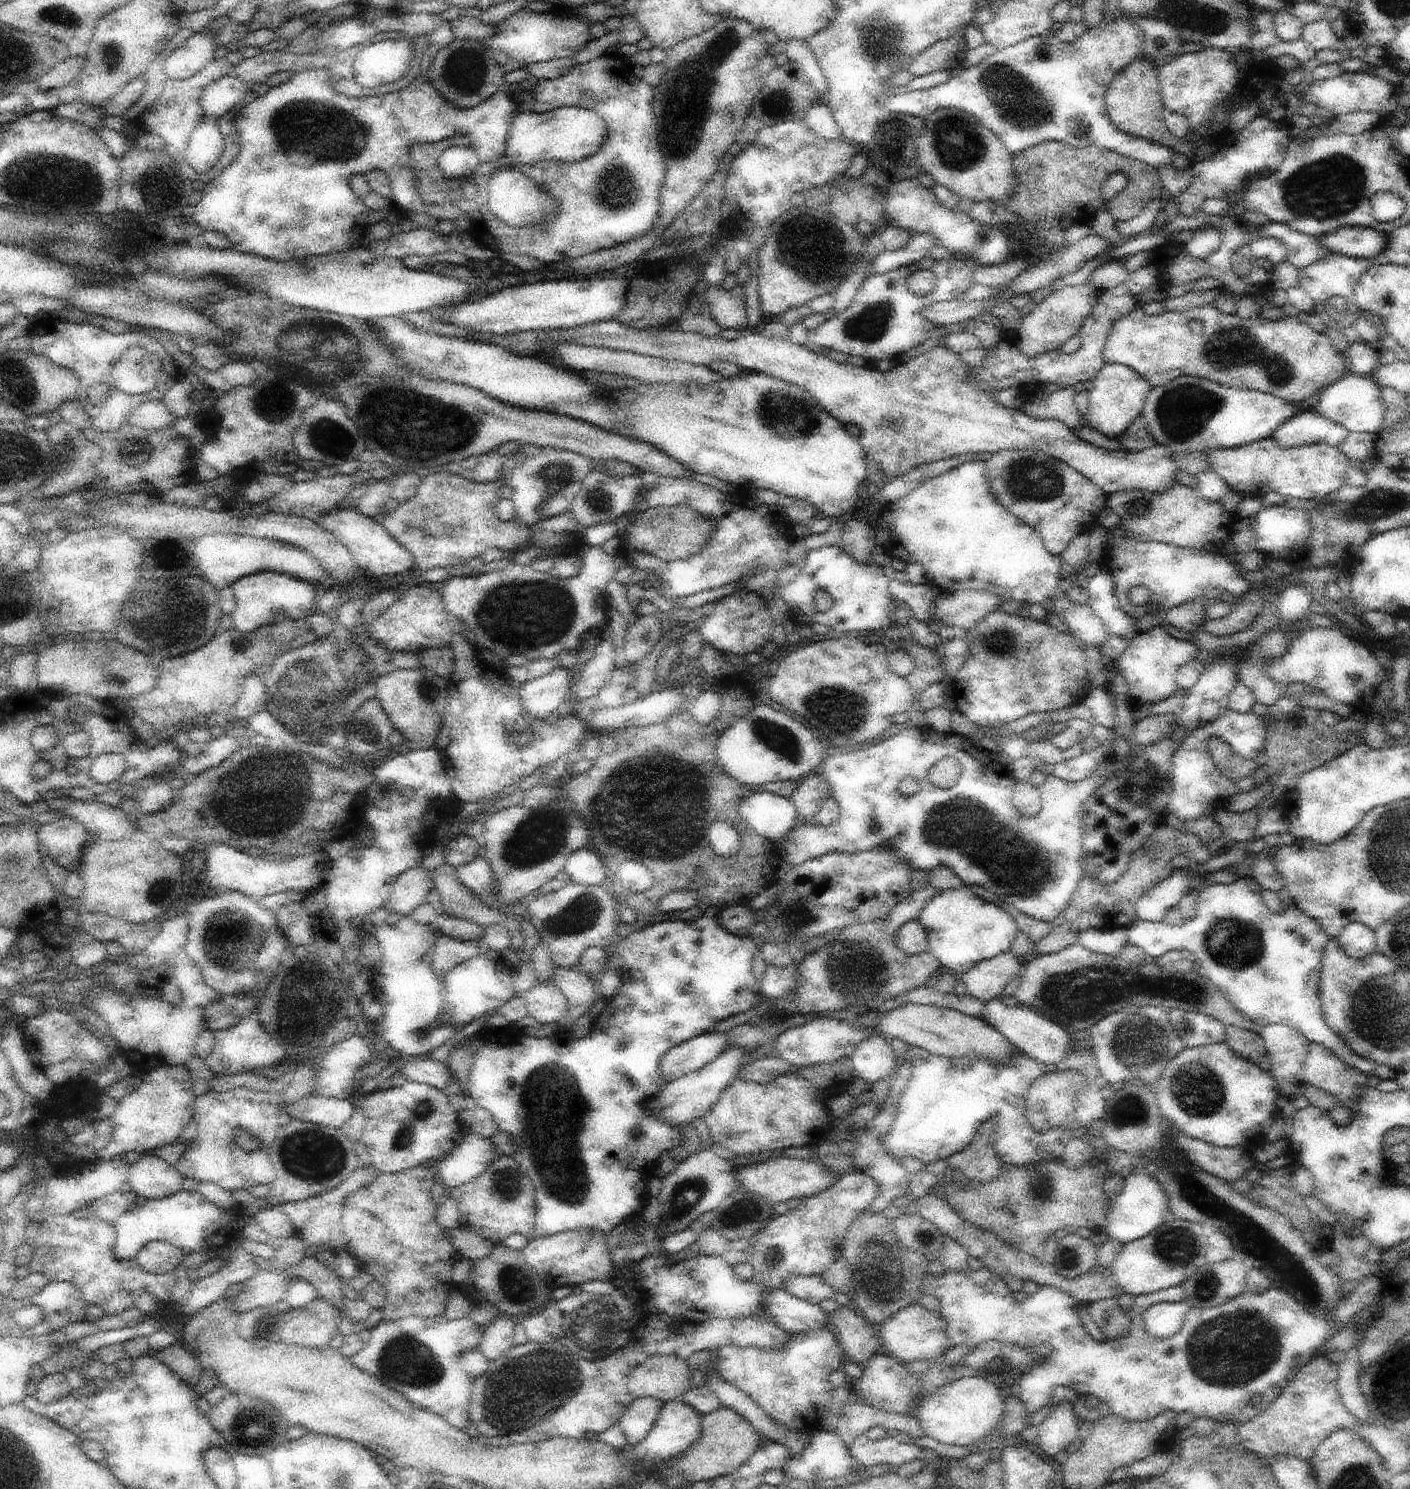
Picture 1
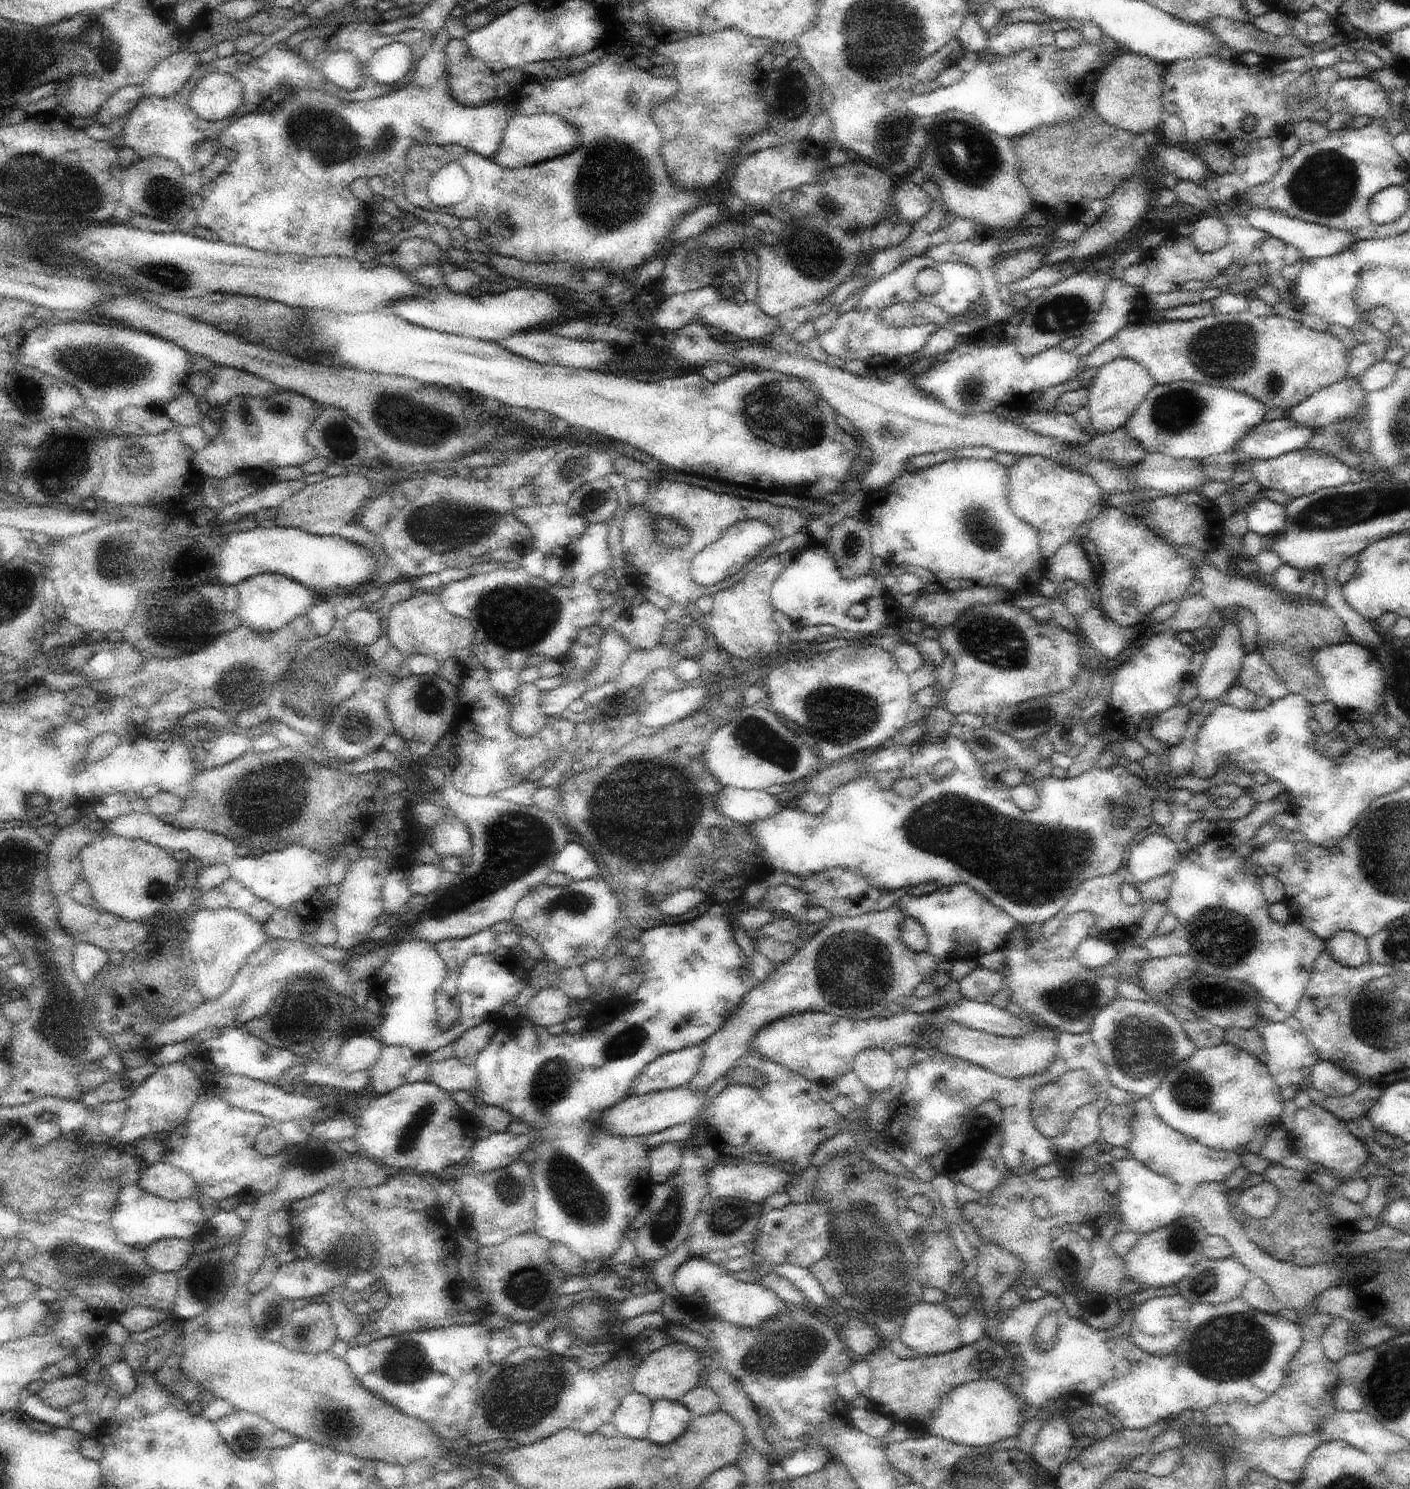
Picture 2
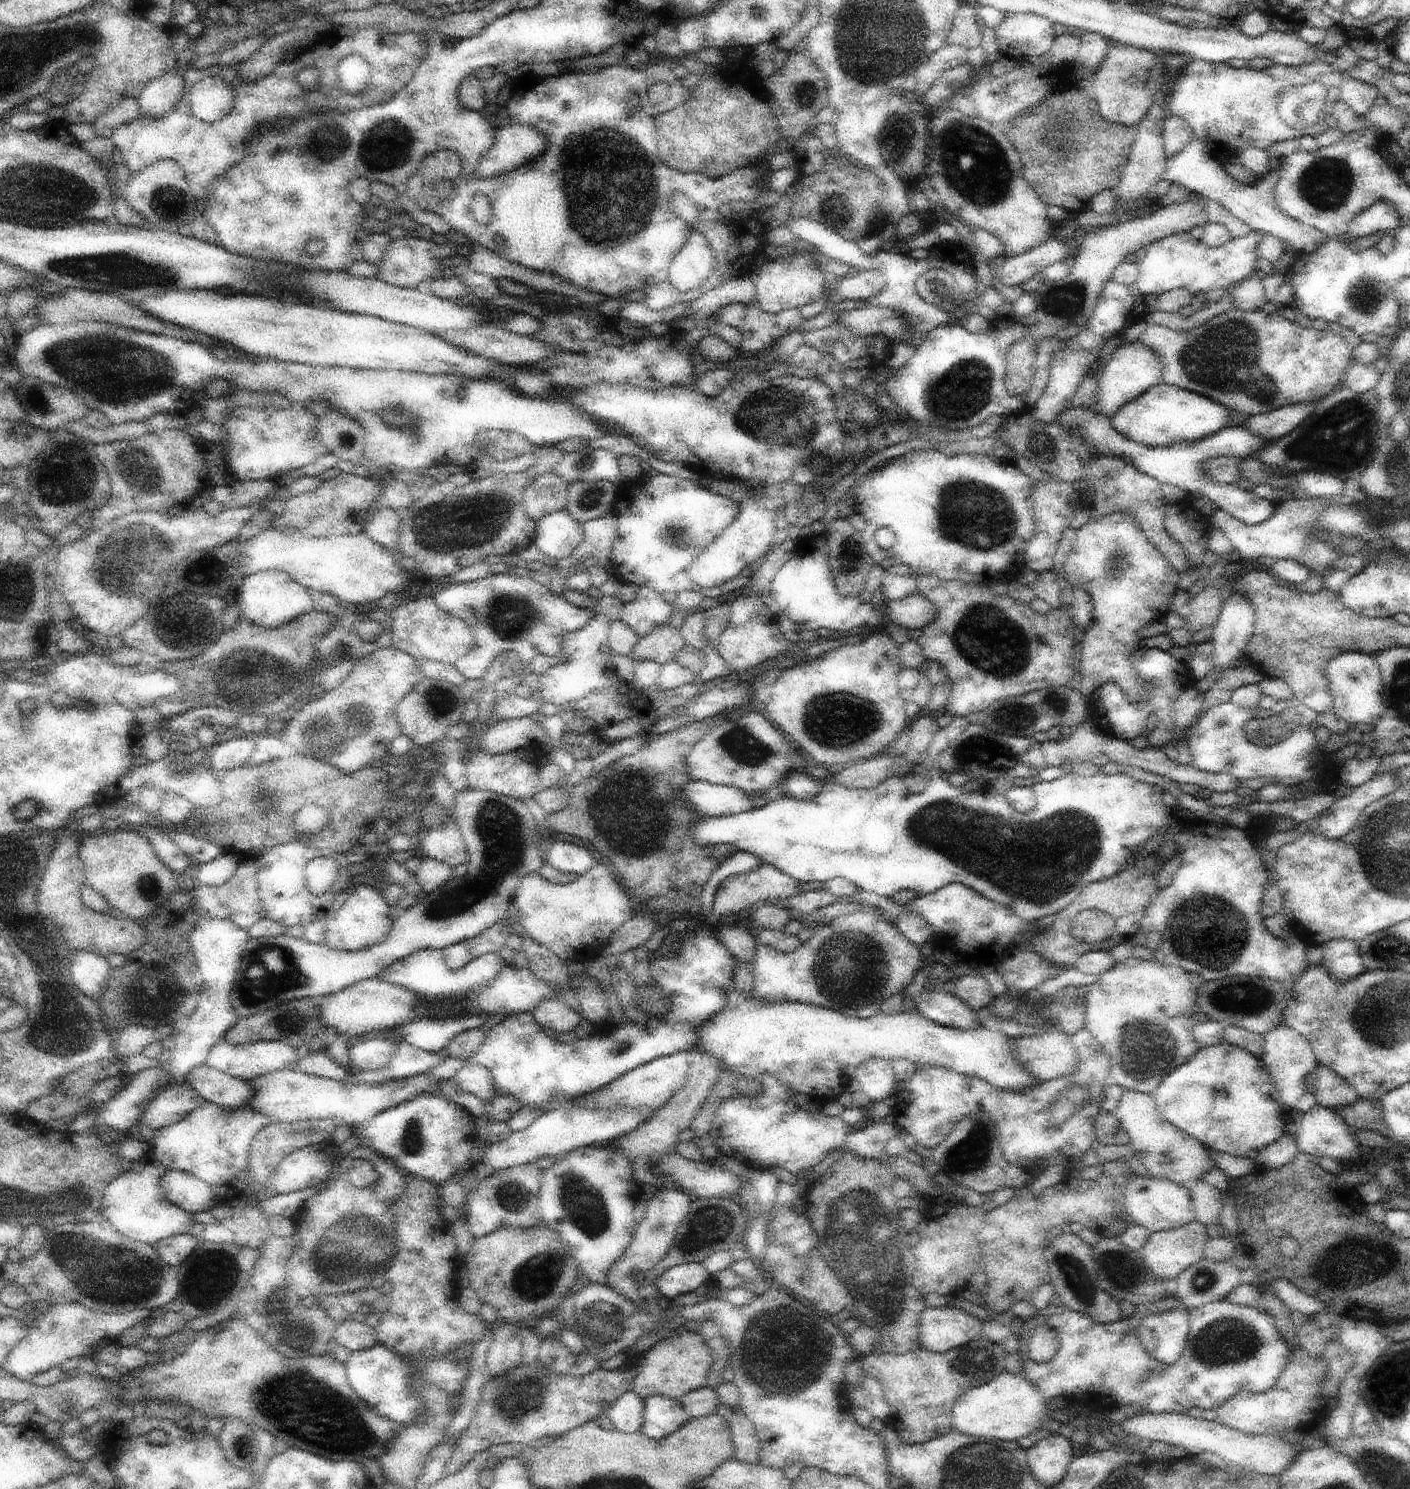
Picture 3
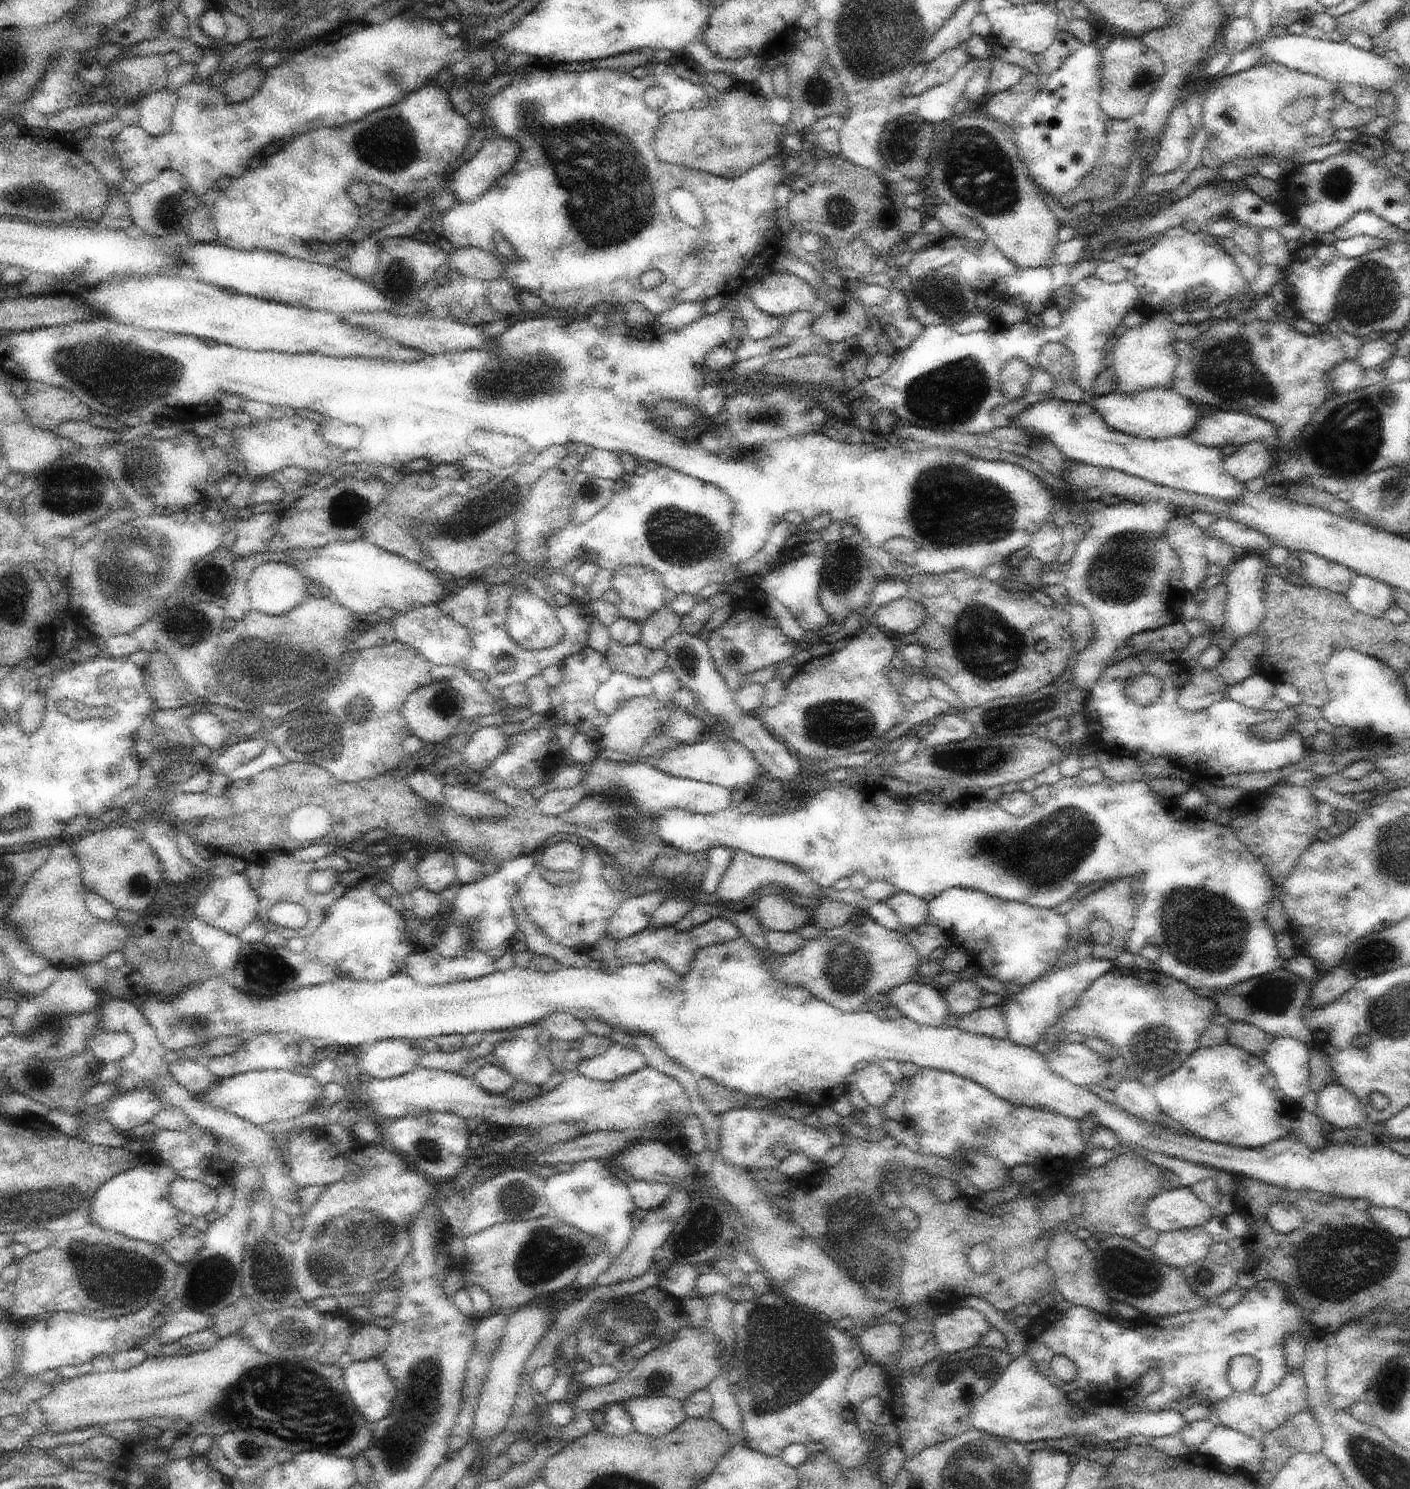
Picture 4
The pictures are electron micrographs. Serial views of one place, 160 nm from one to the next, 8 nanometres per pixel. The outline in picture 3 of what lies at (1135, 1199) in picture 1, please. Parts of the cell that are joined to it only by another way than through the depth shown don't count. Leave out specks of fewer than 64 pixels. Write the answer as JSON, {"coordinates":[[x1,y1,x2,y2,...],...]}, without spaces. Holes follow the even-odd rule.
{"coordinates":[[1130,1172,1127,1177,1129,1183,1124,1192,1124,1206,1134,1224,1154,1232,1177,1229,1197,1220,1192,1197,1184,1186,1169,1182,1168,1179,1143,1177,1135,1172]]}

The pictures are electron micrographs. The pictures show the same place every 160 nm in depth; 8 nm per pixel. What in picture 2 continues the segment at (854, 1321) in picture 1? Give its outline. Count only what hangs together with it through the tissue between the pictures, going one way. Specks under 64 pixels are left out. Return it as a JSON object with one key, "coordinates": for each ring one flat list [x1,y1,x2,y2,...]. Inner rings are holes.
{"coordinates":[[852,1314,849,1322,842,1326,840,1336,855,1359,868,1358,878,1347,882,1337,878,1329,855,1314]]}

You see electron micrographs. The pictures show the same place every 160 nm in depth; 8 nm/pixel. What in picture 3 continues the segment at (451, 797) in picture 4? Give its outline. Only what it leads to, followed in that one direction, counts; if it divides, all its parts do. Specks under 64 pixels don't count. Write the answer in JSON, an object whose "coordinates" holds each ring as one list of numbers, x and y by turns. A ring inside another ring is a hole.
{"coordinates":[[468,788,457,791,452,812,455,814,469,856,467,873,464,876,457,875,451,878,443,887,433,890,415,906,407,908,394,920,395,923,388,938,369,949,356,952,338,950,328,948,328,945,322,943,309,943,304,939,286,934,277,937,250,938,244,947,239,972,236,973,235,984,229,996,235,1012,244,1017,268,1010,268,1002,270,1002,270,1008,276,1008,282,1000,288,1002,294,998,309,996,326,997,343,988,354,986,361,980,379,976,384,968,406,958,414,951,442,950,457,942,474,938,483,930,489,929,495,922,510,918,508,910,510,910,510,904,513,904,516,889,527,874,538,871,544,864,543,848,550,844,549,839,544,836,542,828,537,825,525,802,491,790]]}

